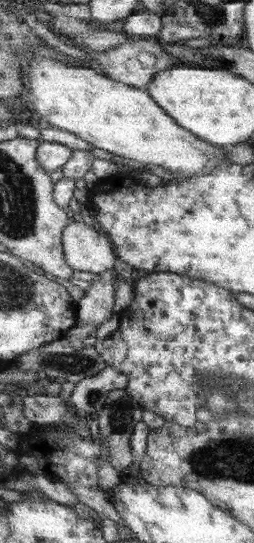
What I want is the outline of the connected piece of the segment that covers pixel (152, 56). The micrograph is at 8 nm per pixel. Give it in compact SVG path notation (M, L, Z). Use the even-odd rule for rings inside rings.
M130 37L130 41L119 48L114 48L107 52L88 52L93 56L94 63L111 79L148 90L148 86L155 78L156 74L175 67L180 60L169 58L169 53L165 52L160 45L160 39L147 37Z

